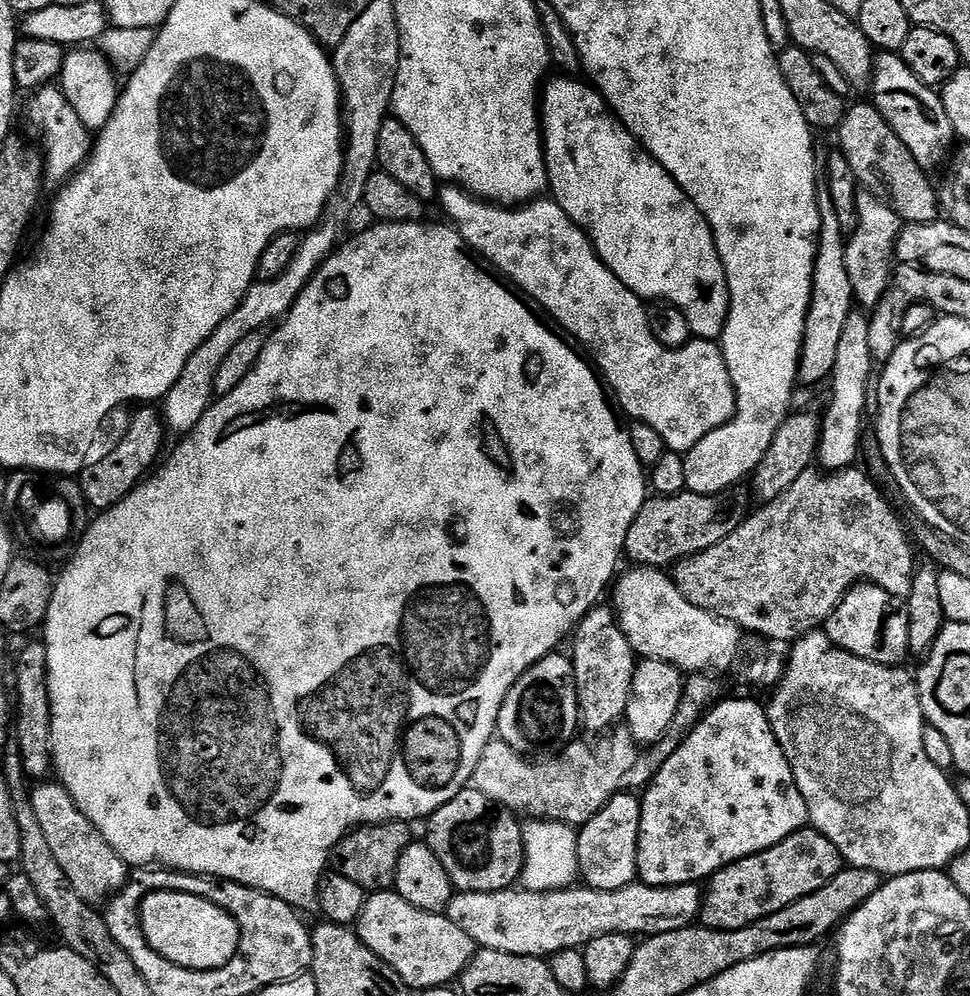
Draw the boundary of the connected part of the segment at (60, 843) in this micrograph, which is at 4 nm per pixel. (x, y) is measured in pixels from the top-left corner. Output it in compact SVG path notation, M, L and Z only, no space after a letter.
M53 782L44 784L41 788L33 787L32 809L38 823L42 825L46 839L50 841L50 850L54 850L54 858L58 858L62 870L66 870L66 878L70 878L74 890L83 900L87 900L93 906L99 905L100 896L106 895L111 888L119 890L128 883L129 865L113 850L110 842L102 838L94 822L90 822L90 818L86 818L86 814L78 810L74 798L70 798L63 784Z

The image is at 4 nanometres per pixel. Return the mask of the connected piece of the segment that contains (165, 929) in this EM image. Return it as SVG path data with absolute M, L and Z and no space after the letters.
M150 892L150 898L144 905L144 925L147 928L148 936L151 937L151 945L160 952L164 952L171 960L176 960L183 966L197 967L203 969L213 967L220 969L224 966L228 957L232 956L237 948L236 925L221 909L203 901L193 899L191 896L165 895L163 892Z

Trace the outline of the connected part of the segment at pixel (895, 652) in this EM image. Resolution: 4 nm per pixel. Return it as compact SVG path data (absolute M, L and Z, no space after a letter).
M865 582L857 584L856 587L850 588L848 593L842 598L842 602L833 610L832 615L826 621L826 631L829 638L837 644L842 650L846 650L850 654L854 654L858 658L866 658L870 662L878 662L879 664L890 664L893 666L900 666L905 663L904 659L909 659L910 649L908 643L910 642L910 618L908 617L908 605L899 596L891 596L886 590L882 590L877 584Z

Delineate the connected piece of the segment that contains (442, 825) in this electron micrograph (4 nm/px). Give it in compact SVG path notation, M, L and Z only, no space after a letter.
M467 787L446 806L427 817L426 843L434 850L456 892L505 892L524 870L524 830L517 813L496 804L486 794Z

